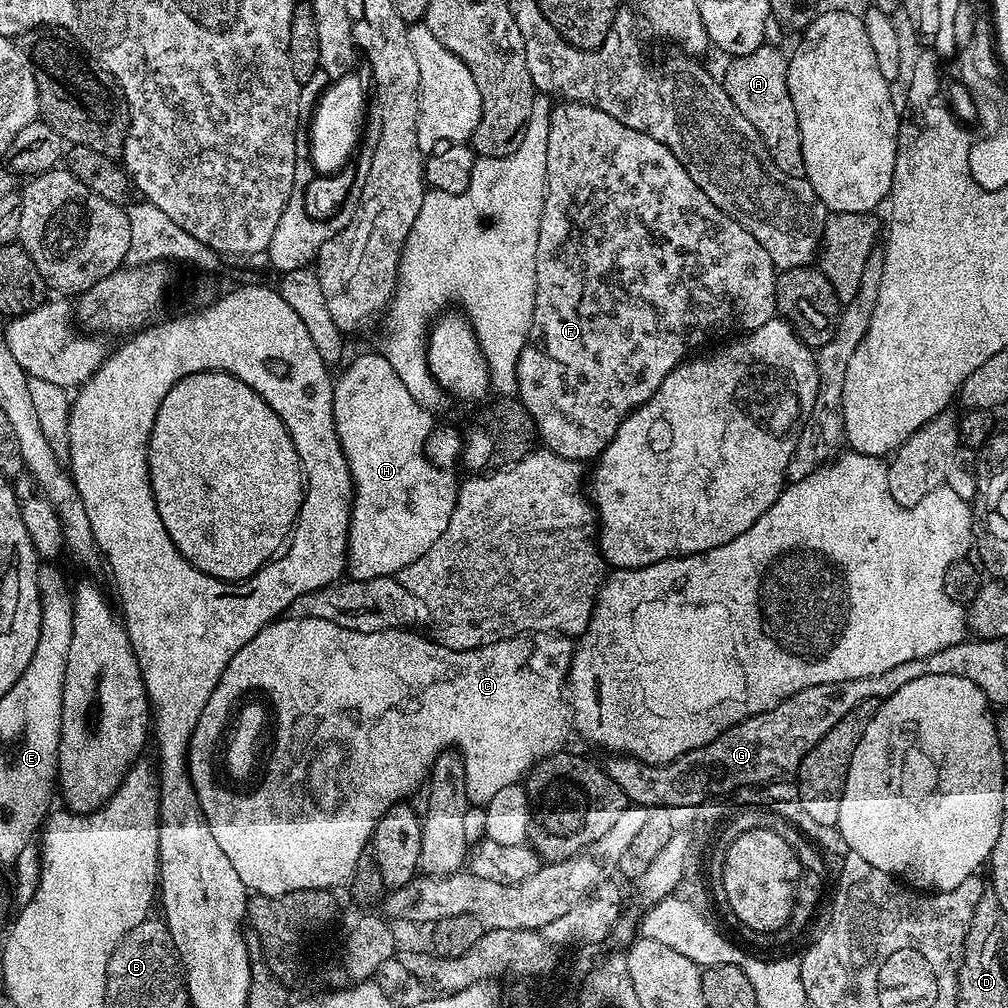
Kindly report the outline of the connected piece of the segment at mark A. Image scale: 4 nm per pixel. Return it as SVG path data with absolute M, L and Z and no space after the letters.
M765 42L754 54L733 56L724 68L722 83L730 102L742 110L742 118L758 130L770 158L782 170L782 174L803 176L802 138L798 130L798 114L794 114L794 102L788 89L788 56Z

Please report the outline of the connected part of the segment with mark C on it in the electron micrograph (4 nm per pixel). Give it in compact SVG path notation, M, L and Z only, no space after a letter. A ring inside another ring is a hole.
M277 618L277 619L275 619L275 620L273 620L273 621L272 621L272 623L270 623L270 624L267 624L267 625L266 625L266 627L265 627L265 628L263 628L263 630L262 630L262 631L260 631L260 632L259 632L259 634L257 634L257 635L256 635L256 636L255 636L255 637L254 637L254 638L250 638L250 642L246 642L246 646L242 646L242 650L238 650L238 654L234 654L234 658L230 658L230 666L226 666L226 670L225 670L225 671L224 671L224 673L223 673L223 674L222 674L222 678L221 678L221 679L220 679L220 681L219 681L219 682L218 682L218 686L217 686L217 687L216 687L216 689L215 689L215 690L214 690L214 694L210 694L210 702L206 702L206 706L205 706L205 707L204 707L204 709L203 709L203 710L202 710L202 716L201 716L201 717L200 717L200 718L198 718L198 724L197 724L197 725L196 725L196 726L194 726L194 734L193 734L193 735L192 735L192 737L191 737L191 738L190 738L190 742L189 742L189 743L188 743L188 773L189 773L189 774L191 774L191 775L192 775L192 783L193 783L193 784L195 784L195 785L196 785L196 793L197 793L197 794L198 794L198 795L199 795L199 796L200 796L200 808L201 808L201 810L203 810L203 811L204 811L204 817L205 817L205 818L206 818L206 822L207 822L207 823L208 823L208 825L209 825L209 826L210 826L210 834L214 834L214 838L215 838L215 840L217 840L217 842L218 842L218 846L222 846L222 854L226 854L226 858L230 858L230 866L234 866L234 870L238 870L238 878L242 878L242 882L243 882L243 883L244 883L244 885L245 885L245 886L247 886L247 887L248 887L248 888L249 888L249 887L250 887L250 885L251 885L251 884L256 884L256 887L254 887L254 889L253 889L253 891L252 891L252 892L253 892L253 893L256 893L256 894L259 894L259 895L261 895L261 896L281 896L281 895L282 895L282 894L286 894L286 893L287 893L287 892L297 892L297 891L298 891L298 890L302 890L302 889L303 889L303 888L326 888L326 889L329 889L329 890L336 890L336 887L338 887L338 886L339 886L339 884L344 884L344 885L347 885L347 884L348 884L348 883L349 883L349 881L351 881L351 878L352 878L352 875L354 875L354 874L355 874L355 872L356 872L356 869L357 869L357 868L358 868L358 854L362 854L362 850L363 850L363 849L364 849L364 848L366 848L366 847L369 847L369 844L370 844L370 841L371 841L371 839L372 839L372 831L373 831L373 830L375 830L375 828L376 828L376 827L377 827L377 826L378 826L378 822L379 822L379 821L380 821L380 819L381 819L381 818L382 818L382 814L386 814L386 810L390 810L390 806L394 806L394 805L395 805L395 804L399 804L399 803L401 803L401 801L403 801L403 800L404 800L404 799L405 799L405 798L408 798L408 795L410 795L410 794L411 794L411 792L412 792L412 791L414 791L414 790L415 790L415 788L416 788L416 787L418 787L418 786L419 786L419 784L420 784L420 787L421 787L421 785L423 785L423 784L424 784L424 783L425 783L425 781L427 781L427 778L428 778L428 773L429 773L429 771L430 771L430 769L431 769L431 767L432 767L432 763L433 763L433 762L435 762L435 761L436 761L436 759L437 759L437 758L438 758L438 754L439 754L439 753L440 753L440 752L443 752L443 751L445 751L445 750L448 750L448 749L451 749L451 748L453 748L453 749L455 749L455 751L457 751L457 752L459 752L459 754L460 754L460 756L461 756L461 757L462 757L462 759L464 759L464 762L465 762L465 765L466 765L466 767L467 767L467 770L468 770L468 799L469 799L469 801L471 801L471 803L472 803L472 804L473 804L473 805L481 805L481 806L484 806L484 805L487 805L487 802L488 802L488 800L489 800L489 799L490 799L490 798L494 798L494 794L498 794L498 790L502 790L502 786L510 786L510 785L511 785L511 784L520 784L520 783L521 783L521 781L523 781L523 780L524 780L524 779L525 779L525 777L527 777L527 775L528 775L528 771L529 771L529 769L531 769L531 768L533 768L533 766L534 766L534 765L536 765L536 763L537 763L537 762L539 762L539 761L540 761L540 760L544 760L544 759L546 759L546 757L547 757L547 756L552 756L552 755L554 755L554 753L556 753L556 752L558 752L558 751L561 751L561 749L563 749L563 748L564 748L564 747L565 747L565 744L564 744L564 735L566 735L566 734L567 734L567 732L568 732L568 728L569 728L569 732L570 732L570 709L569 709L569 707L568 707L568 705L567 705L567 703L566 703L566 681L567 681L567 679L568 679L568 667L569 667L569 666L570 666L570 662L571 662L571 661L572 661L572 650L573 650L573 647L574 647L574 640L573 640L573 637L570 637L570 636L565 636L565 635L563 635L563 634L561 634L561 633L558 633L558 632L525 632L525 633L524 633L524 635L522 635L522 636L515 636L515 637L514 637L514 638L510 638L510 639L509 639L509 640L503 640L503 641L502 641L502 642L494 642L494 643L493 643L493 644L484 644L484 645L482 645L482 646L481 646L481 648L471 648L471 649L470 649L470 650L454 650L454 649L453 649L453 648L445 648L445 647L444 647L444 645L443 645L443 644L441 644L441 643L439 643L439 642L437 642L437 641L436 641L436 640L435 640L435 639L432 639L432 638L429 638L429 640L427 640L427 638L426 638L426 637L424 637L424 636L419 636L419 634L418 634L418 633L416 633L416 630L405 630L405 629L403 629L403 628L391 628L391 629L390 629L390 630L382 630L382 631L381 631L381 632L375 632L375 633L374 633L374 634L362 634L362 633L361 633L361 632L359 632L359 631L358 631L358 630L346 630L346 629L345 629L345 628L343 628L343 627L342 627L342 626L338 626L338 625L337 625L337 624L335 624L335 623L334 623L334 622L326 622L326 621L325 621L325 620L323 620L323 619L322 619L322 618ZM250 684L253 684L253 686L254 686L254 687L256 687L256 688L261 688L261 690L262 690L262 691L264 691L264 692L268 692L268 696L269 696L269 698L270 698L270 699L272 699L272 704L273 704L273 706L274 706L274 707L276 707L276 723L274 723L274 730L276 730L276 731L277 731L277 732L279 732L279 734L280 734L280 768L276 768L276 780L280 780L280 784L276 784L276 788L268 788L268 792L264 792L264 800L260 800L260 796L256 796L256 800L232 800L232 795L230 795L230 796L224 796L224 792L216 792L216 788L217 788L217 786L219 786L219 784L220 784L220 783L221 783L221 781L220 781L220 780L219 780L219 779L218 779L218 776L215 776L215 774L214 774L214 773L212 773L212 755L214 755L214 754L215 754L215 752L216 752L216 724L220 724L220 723L222 723L222 722L223 722L223 720L224 720L224 719L226 719L226 718L227 718L227 716L228 716L228 711L230 711L230 712L229 712L229 716L230 716L230 713L231 713L231 712L232 712L232 711L233 711L233 708L232 708L232 703L234 703L234 702L235 702L235 700L236 700L236 699L238 699L238 698L239 698L239 696L240 696L240 695L242 695L242 694L243 694L243 692L246 692L246 691L248 691L248 690L249 690L249 688L250 688Z

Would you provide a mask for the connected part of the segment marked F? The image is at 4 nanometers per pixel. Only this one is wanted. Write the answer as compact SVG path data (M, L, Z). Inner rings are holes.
M560 102L553 107L550 114L550 134L546 142L546 186L544 187L544 205L542 206L542 222L538 226L538 254L536 255L536 297L534 298L534 318L530 326L530 334L526 346L522 350L522 354L518 358L518 400L522 407L530 414L530 418L536 427L537 437L542 441L543 447L549 448L554 454L558 454L567 460L577 462L595 461L606 450L606 446L614 438L614 434L618 430L618 426L622 426L622 422L631 414L635 408L642 407L648 399L654 394L654 390L658 390L658 386L662 386L662 382L666 378L666 374L670 374L679 364L689 359L690 354L697 351L699 344L704 344L707 340L719 341L721 338L731 337L733 334L747 334L758 330L758 326L762 326L766 322L770 322L777 315L776 311L776 277L778 269L772 264L770 254L766 254L766 250L762 250L762 242L758 242L758 238L754 238L754 234L747 232L738 222L734 222L734 218L730 218L722 210L718 210L718 206L714 206L714 202L710 202L710 198L706 198L706 194L702 194L702 190L698 190L698 186L694 186L694 178L690 178L690 174L686 174L686 166L682 166L682 162L678 162L678 158L674 158L674 154L662 142L658 142L654 138L650 138L650 134L642 134L638 130L630 130L630 126L626 126L622 122L618 122L618 118L614 118L610 114L606 114L602 110L598 110L589 104L581 104L579 102Z

